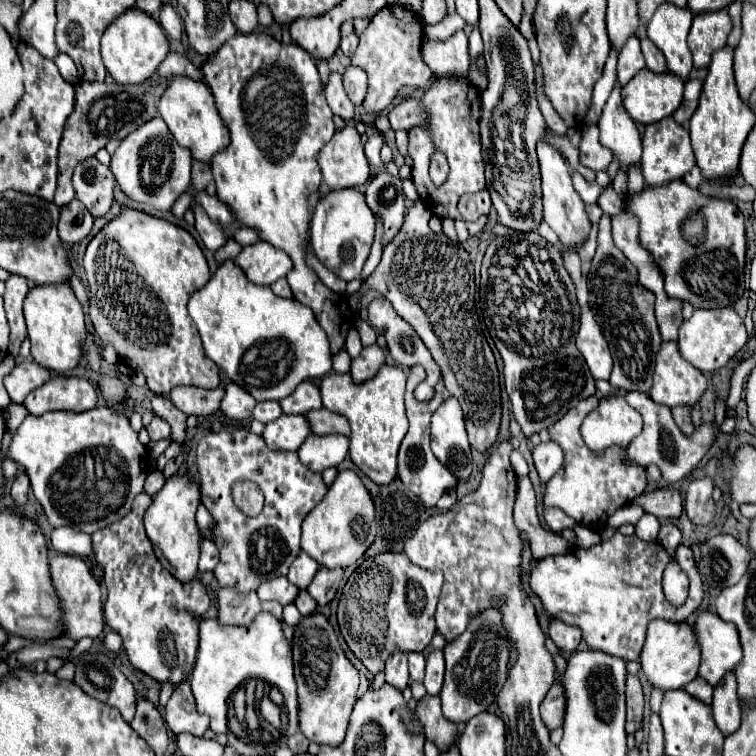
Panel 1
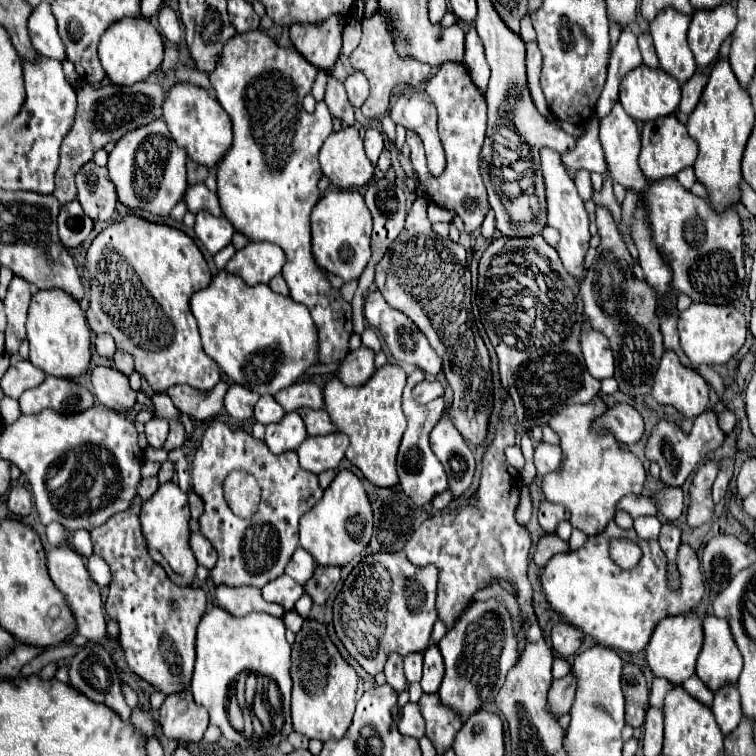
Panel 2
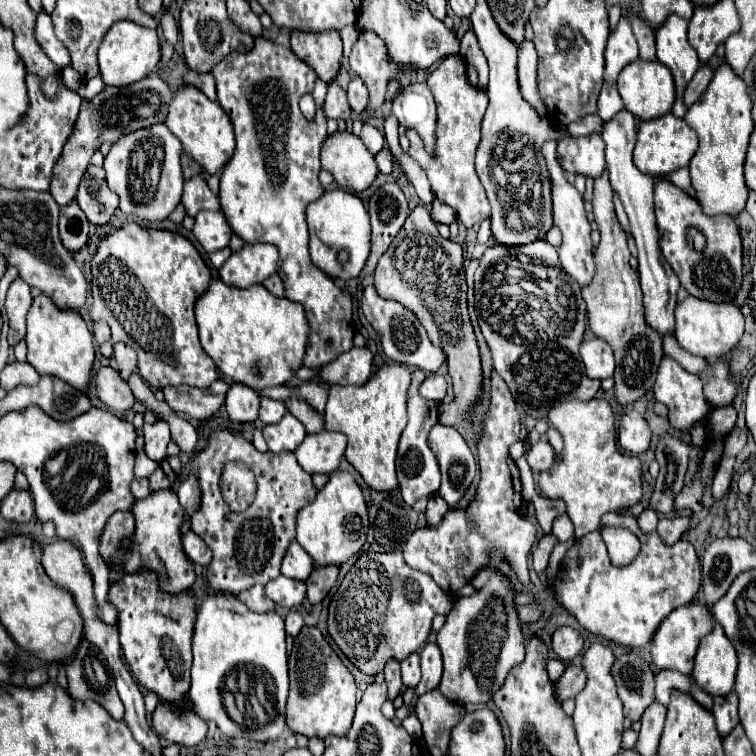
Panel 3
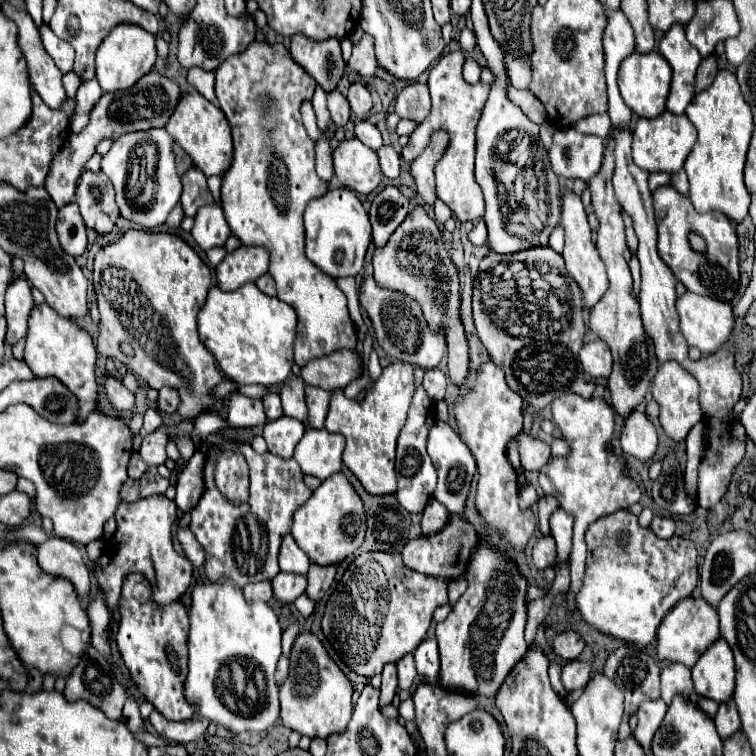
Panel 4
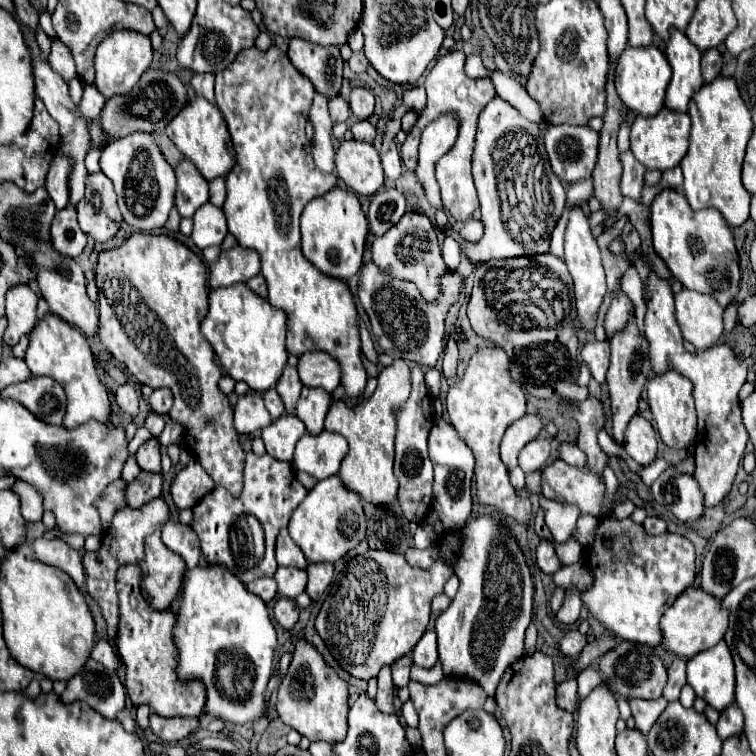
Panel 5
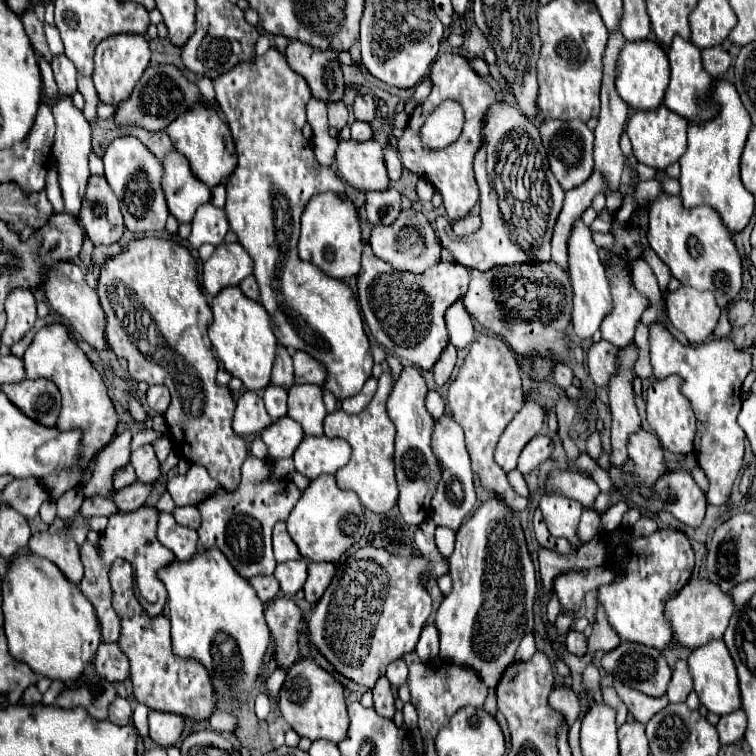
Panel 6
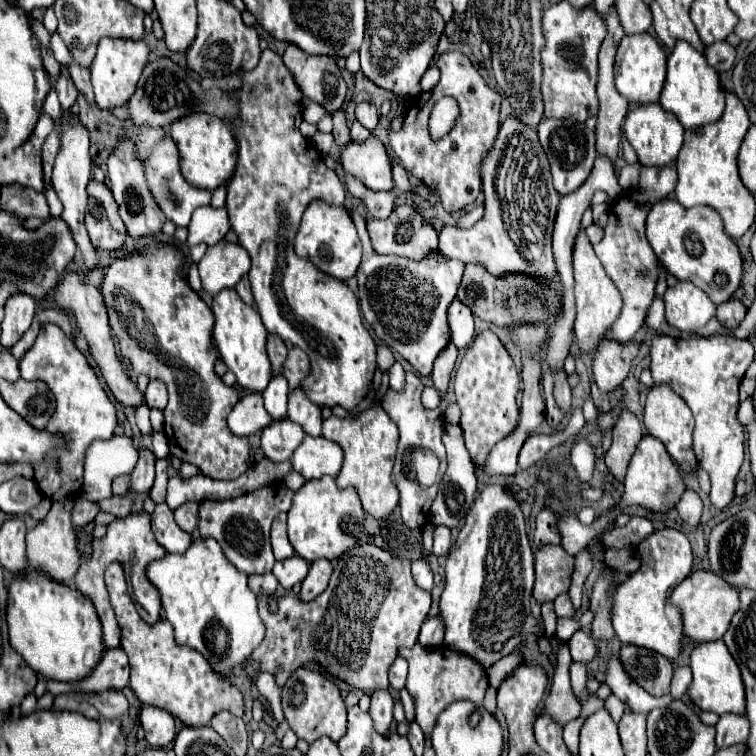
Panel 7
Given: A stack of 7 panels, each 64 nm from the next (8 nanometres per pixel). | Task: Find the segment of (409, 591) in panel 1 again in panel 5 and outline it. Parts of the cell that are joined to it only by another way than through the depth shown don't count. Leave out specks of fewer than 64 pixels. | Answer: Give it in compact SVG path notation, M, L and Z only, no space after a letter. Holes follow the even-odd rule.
M388 550L358 554L336 576L316 616L316 632L350 676L368 682L378 676L382 666L390 666L394 660L412 652L428 626L432 596L444 590L452 574L452 566L440 556L436 556L430 568L418 570L402 554Z

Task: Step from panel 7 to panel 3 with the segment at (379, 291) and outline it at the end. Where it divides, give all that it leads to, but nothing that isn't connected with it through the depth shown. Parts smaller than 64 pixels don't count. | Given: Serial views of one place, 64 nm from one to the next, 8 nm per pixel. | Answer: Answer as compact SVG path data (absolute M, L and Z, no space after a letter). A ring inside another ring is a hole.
M370 284L364 288L364 294L360 298L360 310L366 316L366 320L372 324L372 328L376 330L382 350L390 360L406 364L406 366L416 366L416 368L424 370L426 374L434 374L444 364L446 354L442 352L442 348L438 348L430 342L426 330L422 328L422 324L418 322L418 318L414 316L414 312L410 308L402 306L396 300L382 298Z

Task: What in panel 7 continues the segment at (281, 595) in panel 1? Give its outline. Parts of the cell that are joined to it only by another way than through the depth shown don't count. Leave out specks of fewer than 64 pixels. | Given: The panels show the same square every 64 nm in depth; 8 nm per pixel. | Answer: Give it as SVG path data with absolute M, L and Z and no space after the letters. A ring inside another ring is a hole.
M290 556L286 560L278 560L272 568L272 574L278 578L284 590L292 590L294 584L300 584L308 574L308 562L300 556Z

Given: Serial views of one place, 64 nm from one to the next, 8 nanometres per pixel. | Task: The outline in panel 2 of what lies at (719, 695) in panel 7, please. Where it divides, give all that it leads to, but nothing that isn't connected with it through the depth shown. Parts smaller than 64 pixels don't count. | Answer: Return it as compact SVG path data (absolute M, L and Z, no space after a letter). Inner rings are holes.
M704 616L704 644L696 660L696 676L712 690L735 684L740 674L740 650L728 632L728 622Z

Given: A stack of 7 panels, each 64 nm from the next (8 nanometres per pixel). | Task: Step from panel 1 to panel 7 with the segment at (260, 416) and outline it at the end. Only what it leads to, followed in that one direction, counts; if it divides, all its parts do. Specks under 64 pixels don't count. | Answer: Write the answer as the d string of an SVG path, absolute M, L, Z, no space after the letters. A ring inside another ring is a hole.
M274 376L268 388L262 392L264 406L274 420L286 418L286 400L288 400L288 382L284 376Z

